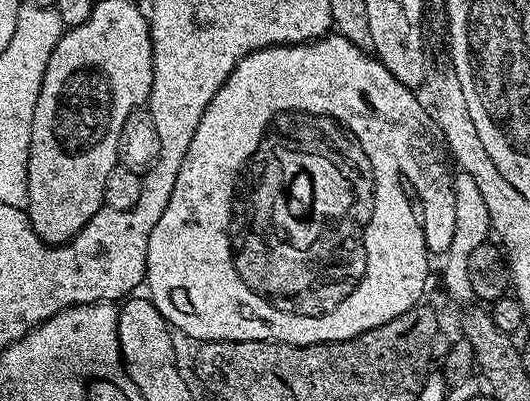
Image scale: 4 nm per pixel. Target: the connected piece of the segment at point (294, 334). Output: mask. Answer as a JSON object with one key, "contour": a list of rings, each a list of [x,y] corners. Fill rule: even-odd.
{"contour":[[[335,34],[321,36],[319,40],[313,40],[307,44],[277,44],[274,48],[263,48],[258,52],[249,52],[246,58],[242,58],[242,62],[236,64],[236,69],[230,74],[230,78],[226,78],[226,82],[220,87],[218,94],[214,94],[210,106],[202,114],[202,122],[198,126],[198,130],[194,130],[190,150],[186,150],[186,158],[182,162],[182,166],[177,169],[178,179],[174,181],[174,190],[170,193],[170,202],[166,206],[166,211],[162,214],[162,218],[158,218],[158,226],[154,226],[154,230],[150,230],[150,246],[146,250],[146,270],[144,271],[146,289],[148,288],[149,292],[147,292],[147,295],[150,297],[152,305],[166,317],[169,325],[177,333],[185,332],[186,335],[193,336],[196,342],[210,340],[274,340],[278,344],[329,344],[335,340],[349,340],[366,330],[374,330],[378,326],[398,318],[398,314],[402,314],[414,305],[421,303],[423,296],[420,295],[423,294],[424,283],[428,280],[428,249],[432,253],[438,254],[438,256],[445,255],[450,248],[451,239],[454,238],[455,197],[454,170],[447,144],[439,133],[434,132],[433,113],[429,109],[427,112],[424,109],[423,102],[416,96],[419,95],[413,89],[402,86],[402,82],[398,82],[398,78],[394,78],[394,74],[390,74],[390,70],[386,70],[386,66],[382,66],[382,62],[376,59],[375,55],[366,54],[346,38]],[[402,148],[414,152],[410,153],[409,156],[400,156],[400,149]],[[431,148],[432,156],[423,156],[420,153],[428,152]],[[403,178],[410,184],[420,202],[422,229],[420,229],[419,222],[416,221],[416,212],[412,209],[407,194],[404,193]]]}

